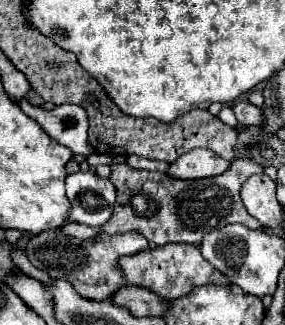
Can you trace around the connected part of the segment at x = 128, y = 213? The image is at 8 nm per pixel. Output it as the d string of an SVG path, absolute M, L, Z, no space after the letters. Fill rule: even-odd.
M234 160L230 170L222 176L186 182L162 172L144 172L134 170L128 164L114 164L110 182L116 186L116 206L112 218L102 226L102 230L106 234L140 232L154 246L170 242L198 246L204 234L228 224L244 224L252 230L266 230L266 226L246 212L240 200L242 182L260 172L264 172L264 166L254 160ZM136 198L140 198L140 202L134 202Z

